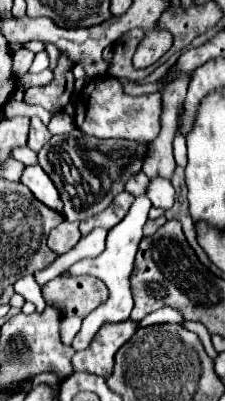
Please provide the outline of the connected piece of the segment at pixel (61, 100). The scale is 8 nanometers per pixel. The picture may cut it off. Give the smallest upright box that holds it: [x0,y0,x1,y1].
[25,52,74,110]

